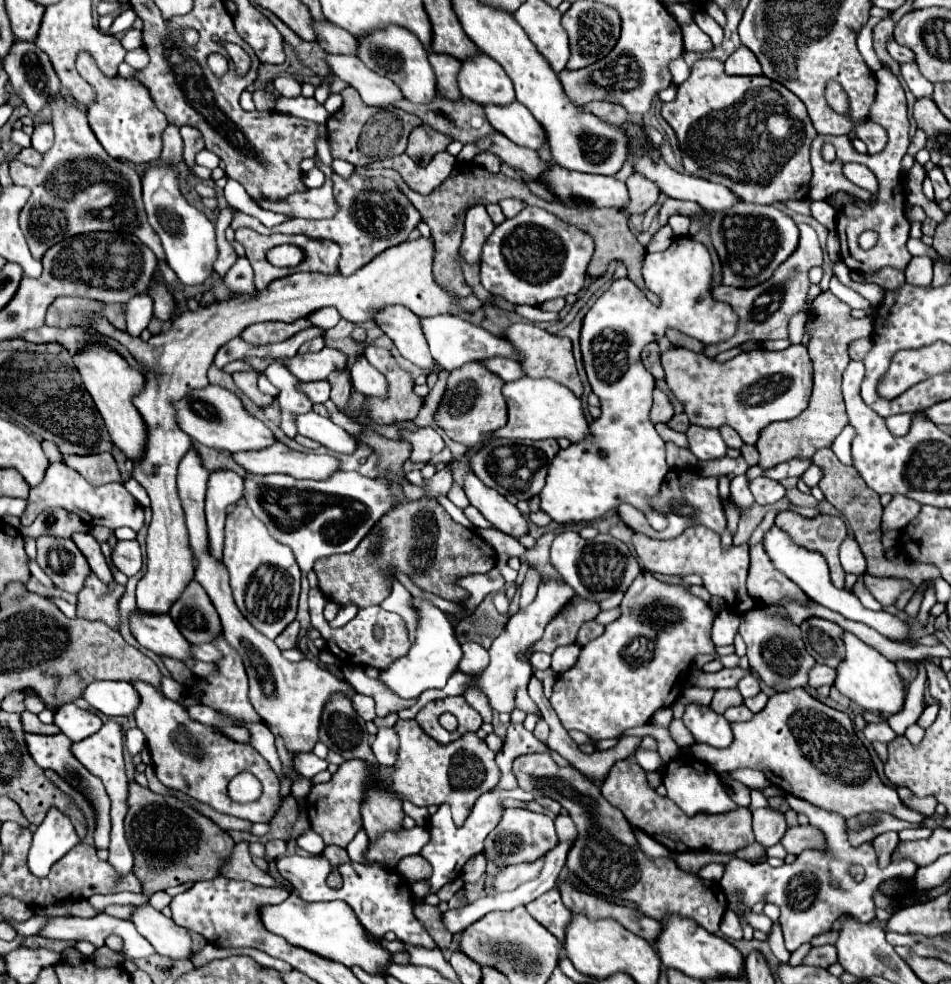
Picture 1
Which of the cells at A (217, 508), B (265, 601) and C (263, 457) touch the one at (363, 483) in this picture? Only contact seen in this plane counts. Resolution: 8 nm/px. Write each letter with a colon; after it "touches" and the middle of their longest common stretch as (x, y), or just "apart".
A: touches (243, 490)
B: touches (272, 536)
C: touches (292, 476)

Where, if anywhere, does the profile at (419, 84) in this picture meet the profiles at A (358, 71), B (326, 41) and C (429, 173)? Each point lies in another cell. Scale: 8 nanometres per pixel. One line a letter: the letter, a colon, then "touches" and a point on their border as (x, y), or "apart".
A: touches (382, 75)
B: touches (357, 47)
C: apart

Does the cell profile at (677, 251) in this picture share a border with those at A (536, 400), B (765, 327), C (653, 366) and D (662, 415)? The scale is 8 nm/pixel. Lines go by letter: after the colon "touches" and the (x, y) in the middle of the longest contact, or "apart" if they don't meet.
A: touches (586, 438)
B: touches (733, 310)
C: touches (643, 363)
D: touches (650, 408)

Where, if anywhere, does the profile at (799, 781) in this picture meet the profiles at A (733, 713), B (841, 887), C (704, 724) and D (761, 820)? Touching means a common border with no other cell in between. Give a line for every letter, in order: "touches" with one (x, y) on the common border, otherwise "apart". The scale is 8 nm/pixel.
A: touches (742, 721)
B: touches (817, 806)
C: touches (719, 747)
D: apart

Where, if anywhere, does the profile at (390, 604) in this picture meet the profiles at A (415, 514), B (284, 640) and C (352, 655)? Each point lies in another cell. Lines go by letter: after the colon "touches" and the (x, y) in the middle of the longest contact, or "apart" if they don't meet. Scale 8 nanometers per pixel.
A: touches (389, 593)
B: apart
C: touches (401, 618)

